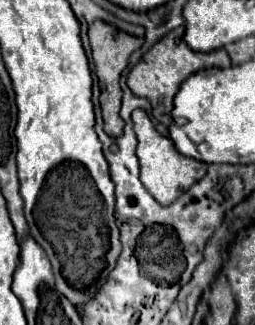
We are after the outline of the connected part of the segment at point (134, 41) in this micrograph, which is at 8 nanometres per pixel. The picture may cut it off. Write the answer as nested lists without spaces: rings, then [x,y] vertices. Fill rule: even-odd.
[[[95,19],[89,27],[89,43],[91,43],[91,49],[93,49],[93,61],[95,61],[95,67],[97,67],[97,77],[99,77],[99,85],[101,85],[101,111],[103,111],[103,123],[105,123],[105,131],[111,135],[111,137],[117,137],[121,135],[123,131],[123,119],[119,115],[119,109],[121,109],[121,87],[119,87],[119,77],[121,77],[121,71],[127,67],[127,61],[129,61],[129,55],[141,47],[141,39],[139,37],[133,37],[125,31],[119,31],[117,27],[101,21],[101,19]]]

